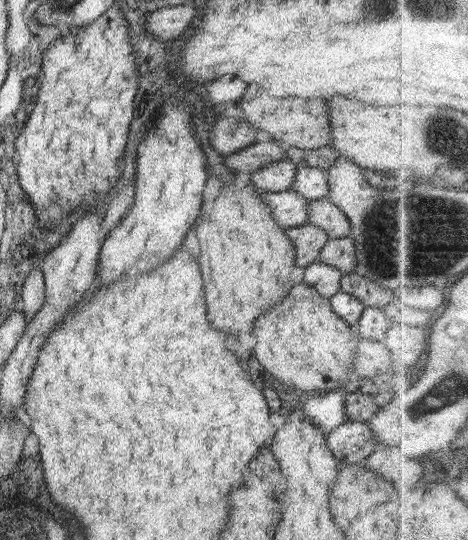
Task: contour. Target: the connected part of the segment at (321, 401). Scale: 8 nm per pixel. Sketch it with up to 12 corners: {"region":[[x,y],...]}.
{"region":[[344,388],[303,400],[308,419],[328,434],[346,422]]}

